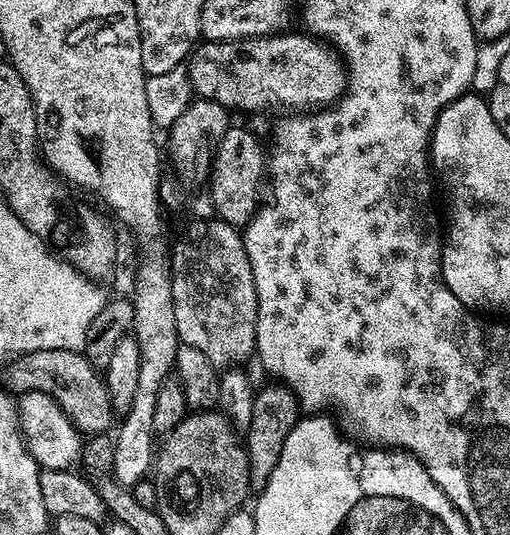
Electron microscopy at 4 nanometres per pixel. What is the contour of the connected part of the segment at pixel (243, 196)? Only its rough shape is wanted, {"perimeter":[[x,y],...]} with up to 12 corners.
{"perimeter":[[246,128],[220,137],[208,181],[217,219],[245,226],[268,172]]}

